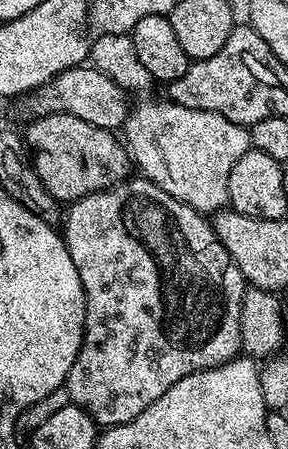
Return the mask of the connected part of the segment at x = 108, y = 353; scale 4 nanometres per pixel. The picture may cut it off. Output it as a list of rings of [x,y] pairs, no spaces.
[[[130,177],[106,191],[96,191],[68,204],[63,215],[63,238],[67,253],[71,253],[71,261],[75,261],[75,269],[79,269],[79,281],[85,294],[85,336],[67,380],[69,398],[76,406],[83,408],[93,418],[94,423],[106,428],[131,421],[139,417],[139,413],[147,409],[147,405],[163,397],[163,393],[167,393],[167,389],[171,389],[175,381],[196,371],[205,371],[208,367],[222,367],[227,360],[238,358],[241,351],[239,313],[247,284],[233,264],[229,250],[221,244],[213,231],[212,222],[202,212],[171,197],[171,193],[163,193],[163,189],[159,189],[159,185],[155,185],[150,179]]]

